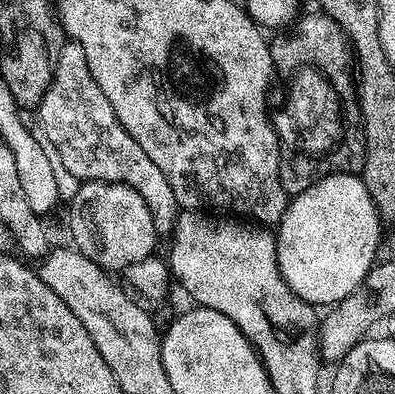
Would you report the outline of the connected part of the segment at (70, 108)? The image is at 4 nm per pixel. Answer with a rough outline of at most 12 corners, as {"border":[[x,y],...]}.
{"border":[[66,41],[36,125],[82,182],[126,182],[169,236],[167,176]]}

